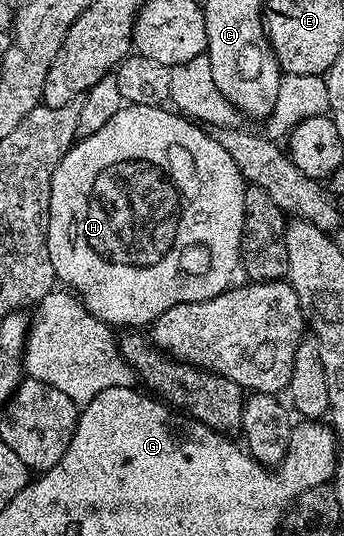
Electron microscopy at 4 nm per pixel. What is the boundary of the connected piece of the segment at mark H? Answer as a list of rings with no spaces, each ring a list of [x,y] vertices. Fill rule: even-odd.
[[[122,104],[119,111],[115,111],[115,115],[111,115],[111,119],[107,119],[107,123],[103,123],[103,127],[99,127],[99,131],[95,131],[91,135],[82,137],[74,141],[73,146],[65,152],[63,159],[55,167],[53,178],[51,179],[51,199],[49,200],[49,230],[47,231],[47,251],[51,255],[51,263],[53,264],[53,272],[56,280],[61,281],[62,286],[68,287],[81,301],[91,310],[99,320],[105,322],[110,327],[118,327],[117,325],[129,325],[125,327],[149,327],[152,326],[153,320],[159,315],[163,315],[163,311],[175,307],[179,303],[191,303],[192,301],[209,301],[215,295],[225,292],[230,288],[231,282],[234,280],[233,272],[238,272],[239,262],[241,260],[241,236],[243,235],[243,219],[245,212],[243,211],[243,195],[245,194],[245,186],[247,184],[244,177],[241,176],[239,167],[235,167],[235,159],[231,159],[231,155],[227,155],[227,151],[223,151],[223,147],[219,147],[219,143],[215,140],[212,132],[204,133],[200,124],[194,123],[188,117],[177,111],[170,111],[168,108],[160,105],[130,105]]]

